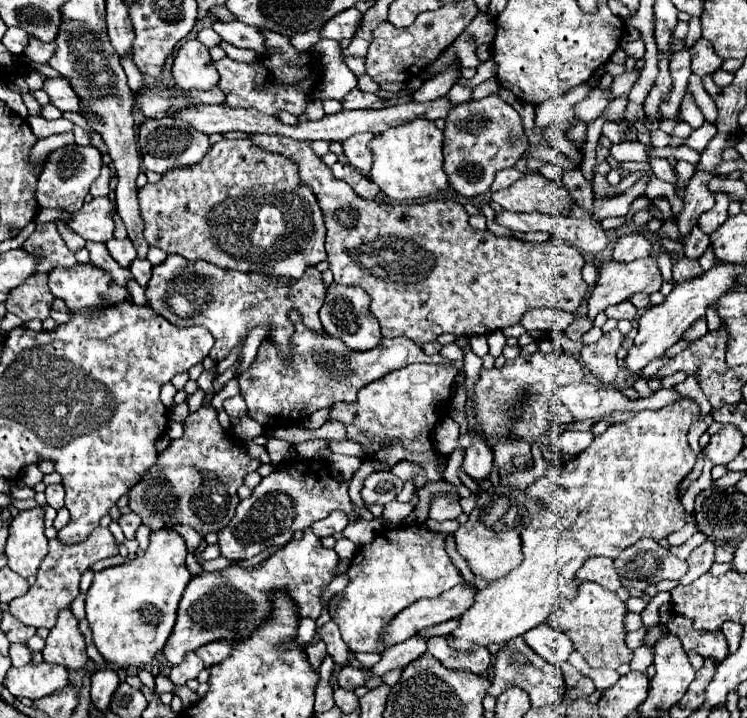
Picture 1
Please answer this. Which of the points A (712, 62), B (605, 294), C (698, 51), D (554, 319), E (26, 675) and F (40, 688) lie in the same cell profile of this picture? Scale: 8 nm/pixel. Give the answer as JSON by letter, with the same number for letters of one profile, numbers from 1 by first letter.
{"A":1,"B":2,"C":1,"D":3,"E":4,"F":4}

